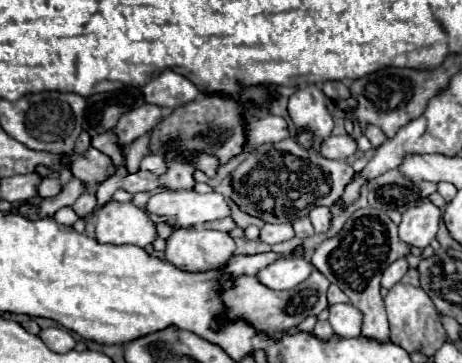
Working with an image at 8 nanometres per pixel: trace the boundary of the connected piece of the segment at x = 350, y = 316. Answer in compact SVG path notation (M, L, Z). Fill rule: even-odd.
M351 303L335 305L335 307L329 307L329 323L337 335L357 337L363 325L363 313Z

